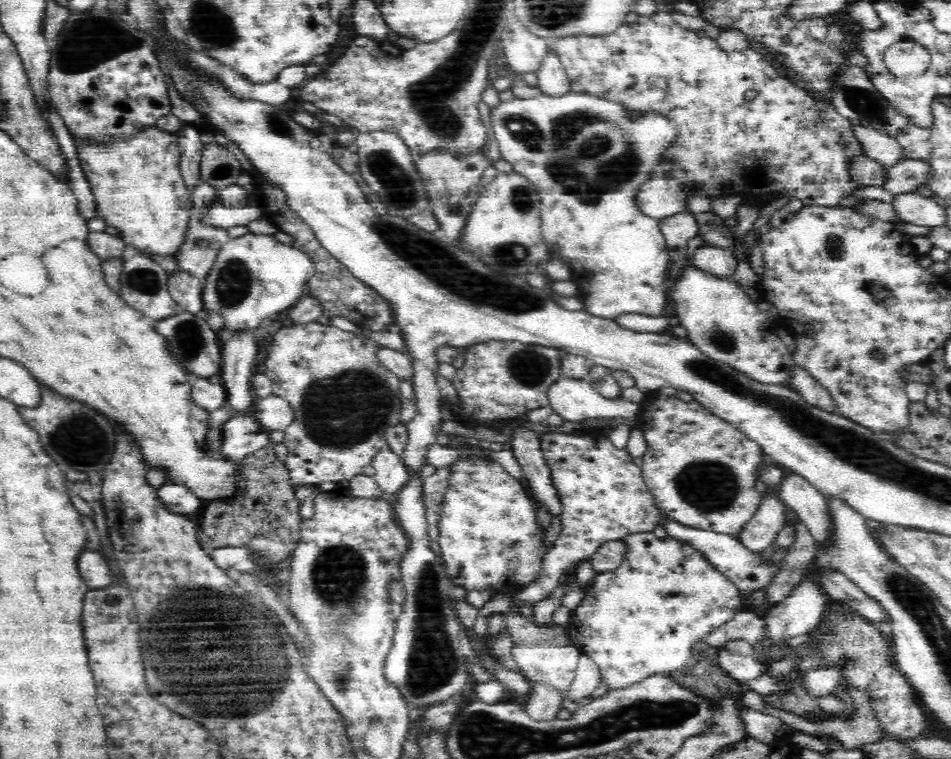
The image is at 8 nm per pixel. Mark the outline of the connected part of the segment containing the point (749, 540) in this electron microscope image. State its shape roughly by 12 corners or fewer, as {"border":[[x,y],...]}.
{"border":[[776,492],[763,497],[738,540],[754,552],[771,551],[786,529]]}

